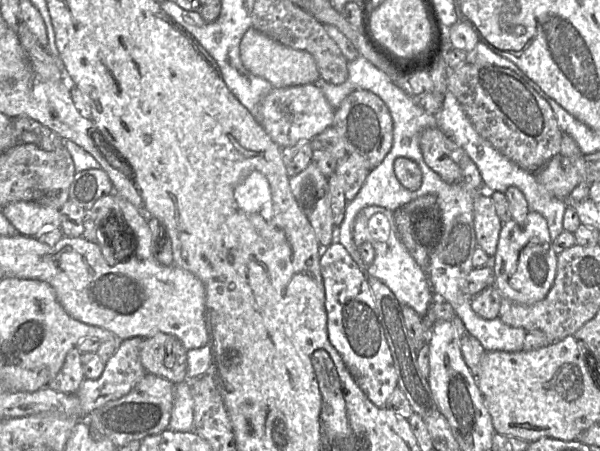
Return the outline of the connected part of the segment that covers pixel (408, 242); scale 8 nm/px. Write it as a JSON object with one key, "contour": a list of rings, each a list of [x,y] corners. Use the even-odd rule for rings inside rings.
{"contour":[[[427,194],[393,211],[398,237],[426,273],[430,254],[442,235],[442,221],[436,196]]]}

